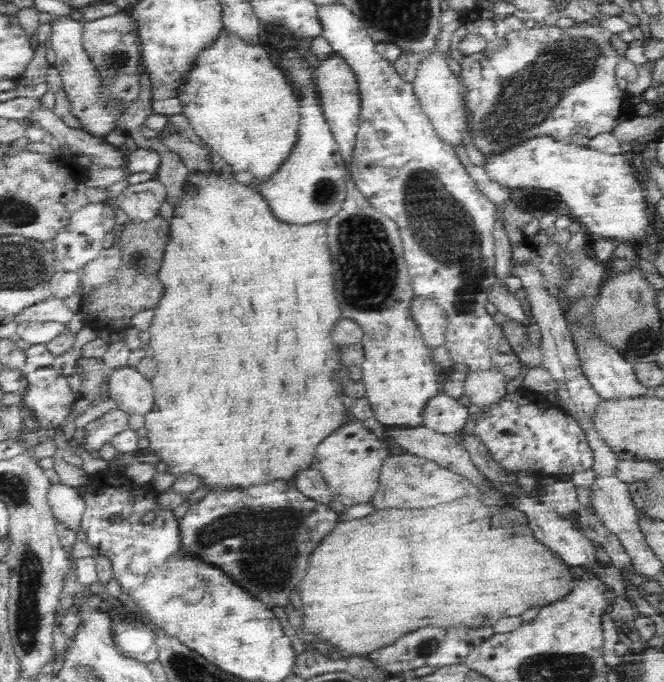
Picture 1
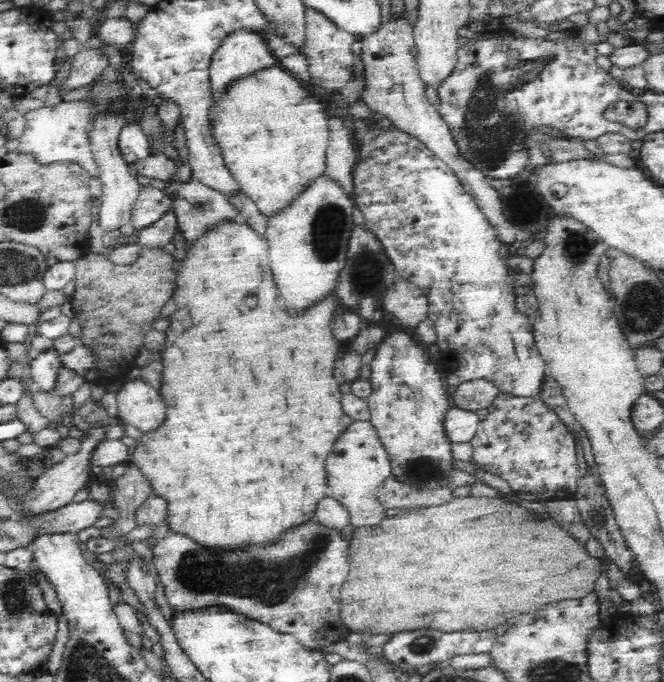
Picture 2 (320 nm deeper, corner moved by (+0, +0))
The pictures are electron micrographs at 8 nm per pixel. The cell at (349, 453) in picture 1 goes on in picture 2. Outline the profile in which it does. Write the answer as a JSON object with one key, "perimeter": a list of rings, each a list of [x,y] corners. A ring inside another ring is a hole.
{"perimeter":[[[353,420],[334,442],[332,452],[328,454],[326,466],[325,494],[336,498],[338,502],[348,509],[349,522],[356,527],[374,526],[385,516],[385,508],[378,500],[378,487],[392,475],[392,461],[384,445],[380,442],[377,429],[369,420]]]}

